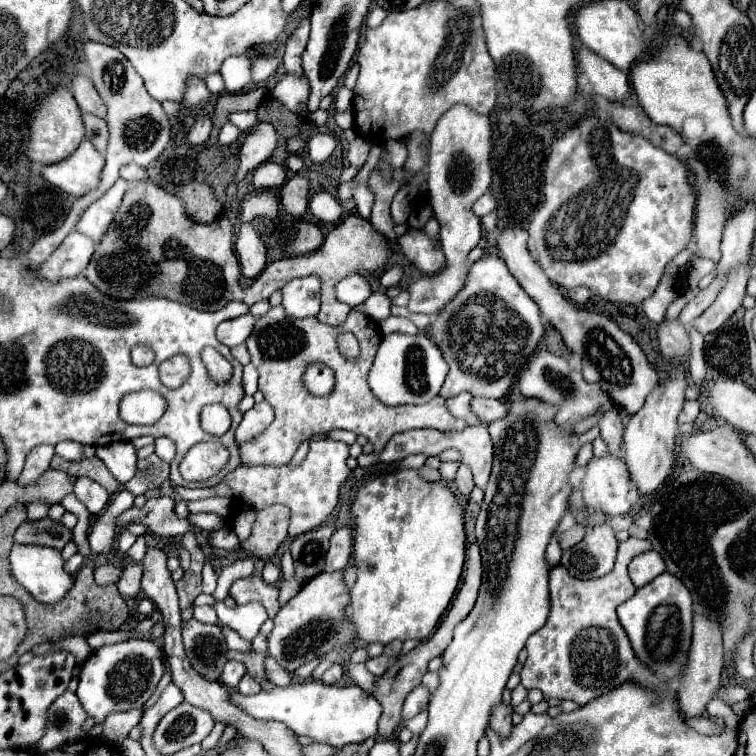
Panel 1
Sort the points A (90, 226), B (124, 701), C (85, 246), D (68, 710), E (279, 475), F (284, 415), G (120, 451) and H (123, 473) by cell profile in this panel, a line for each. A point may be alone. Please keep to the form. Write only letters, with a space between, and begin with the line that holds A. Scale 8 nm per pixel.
A
B
C
D
E
F
G H

